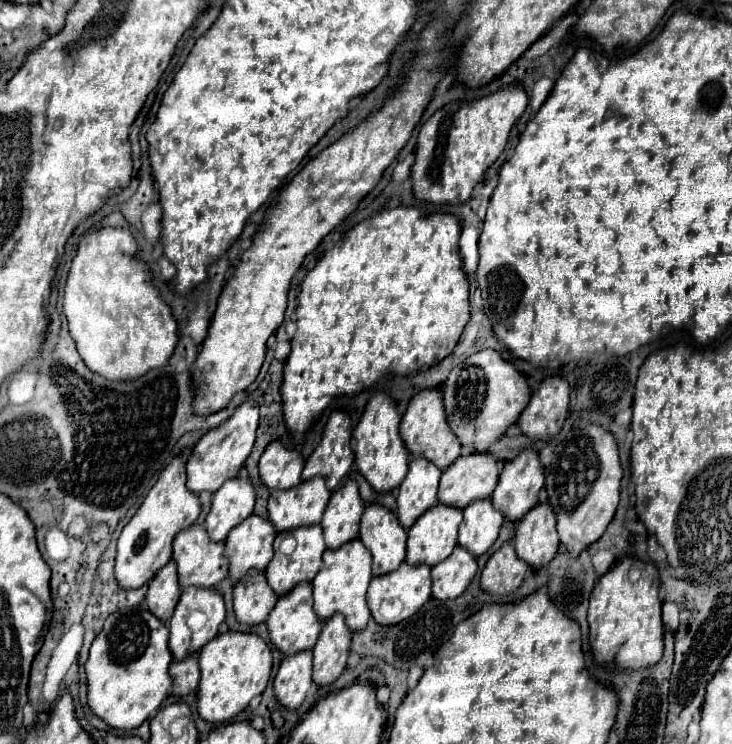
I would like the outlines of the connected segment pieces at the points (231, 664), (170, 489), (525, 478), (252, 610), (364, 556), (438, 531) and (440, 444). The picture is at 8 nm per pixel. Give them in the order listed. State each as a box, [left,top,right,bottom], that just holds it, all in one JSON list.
[[198,631,272,723],[116,453,200,589],[492,449,544,521],[234,571,276,625],[312,537,372,631],[406,503,462,565],[400,387,462,469]]

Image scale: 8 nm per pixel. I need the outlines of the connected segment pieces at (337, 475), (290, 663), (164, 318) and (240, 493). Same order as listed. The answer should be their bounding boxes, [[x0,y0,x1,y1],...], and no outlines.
[[302,411,354,491],[274,651,312,709],[64,227,176,379],[206,475,256,541]]

